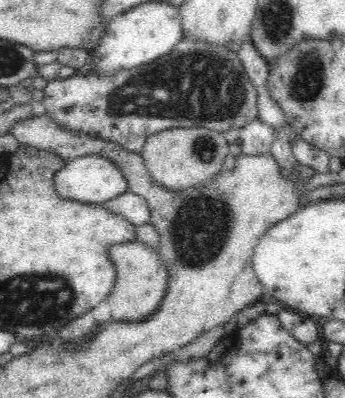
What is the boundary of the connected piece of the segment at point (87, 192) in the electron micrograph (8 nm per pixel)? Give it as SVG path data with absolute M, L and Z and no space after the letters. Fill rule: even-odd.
M100 155L79 156L65 161L64 166L60 166L60 170L54 172L52 181L54 181L54 189L60 197L99 206L102 202L128 191L128 183L126 183L124 175L118 171L118 167L110 159Z

